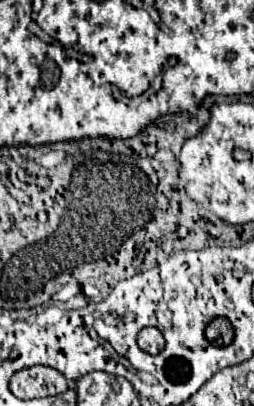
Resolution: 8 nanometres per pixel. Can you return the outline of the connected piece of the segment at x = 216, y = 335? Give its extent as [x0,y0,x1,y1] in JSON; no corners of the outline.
[206,317,234,345]

